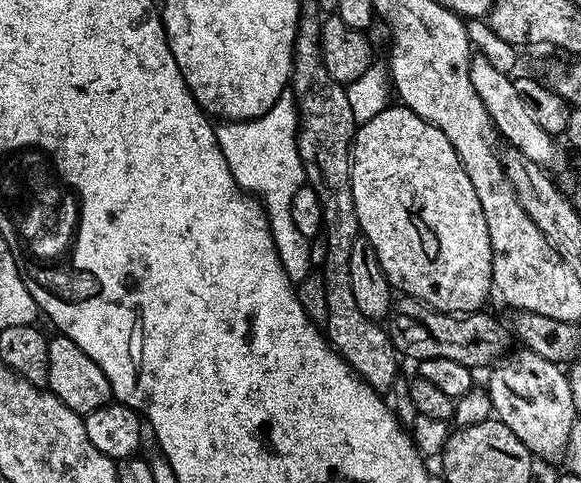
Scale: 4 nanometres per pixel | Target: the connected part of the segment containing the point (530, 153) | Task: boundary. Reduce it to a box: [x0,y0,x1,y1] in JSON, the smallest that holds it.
[470,55,559,167]

